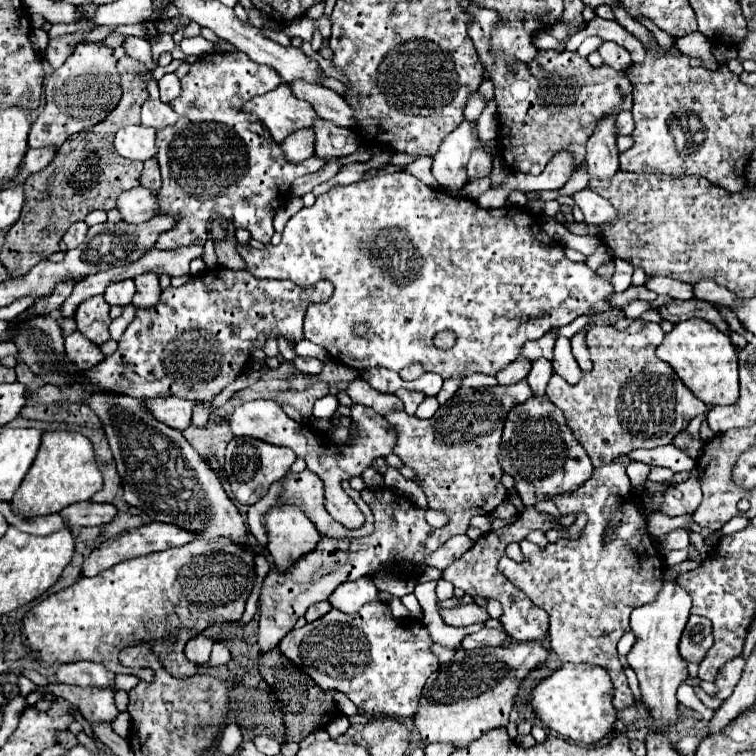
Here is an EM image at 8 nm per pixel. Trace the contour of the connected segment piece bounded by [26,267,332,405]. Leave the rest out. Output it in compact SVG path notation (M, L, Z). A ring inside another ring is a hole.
M224 267L202 271L200 275L192 275L182 287L164 289L160 303L150 311L136 311L134 321L118 341L118 351L106 357L104 363L92 367L92 371L86 371L82 385L64 389L44 385L26 393L26 401L42 405L62 401L82 403L100 391L136 399L176 395L206 403L244 371L252 345L264 347L266 337L284 337L292 345L302 341L302 321L308 303L322 303L330 295L332 287L326 281L298 287L292 281L258 281L248 271L230 271ZM224 365L230 369L222 369Z

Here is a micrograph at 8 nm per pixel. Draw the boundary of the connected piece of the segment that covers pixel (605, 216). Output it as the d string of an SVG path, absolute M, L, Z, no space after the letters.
M582 189L574 193L572 199L582 209L584 221L588 225L604 225L616 217L616 209L610 203L606 203L606 199L594 193L592 189Z

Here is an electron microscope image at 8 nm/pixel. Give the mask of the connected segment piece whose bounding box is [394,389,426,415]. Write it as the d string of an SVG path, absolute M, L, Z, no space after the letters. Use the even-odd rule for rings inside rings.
M398 389L394 395L396 395L398 399L402 399L404 409L406 409L408 415L414 415L416 409L418 409L418 405L426 399L426 395L424 395L422 391L408 391L408 389Z

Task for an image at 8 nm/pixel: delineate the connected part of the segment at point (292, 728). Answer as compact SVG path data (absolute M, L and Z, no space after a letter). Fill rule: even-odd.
M278 647L262 653L258 667L260 667L260 675L274 689L278 701L282 701L282 713L286 721L286 741L300 743L310 733L326 727L332 721L332 707L336 707L332 699L334 691L324 691L322 687L318 687L310 679L310 675L306 675L300 667L296 667L290 659L286 659Z

